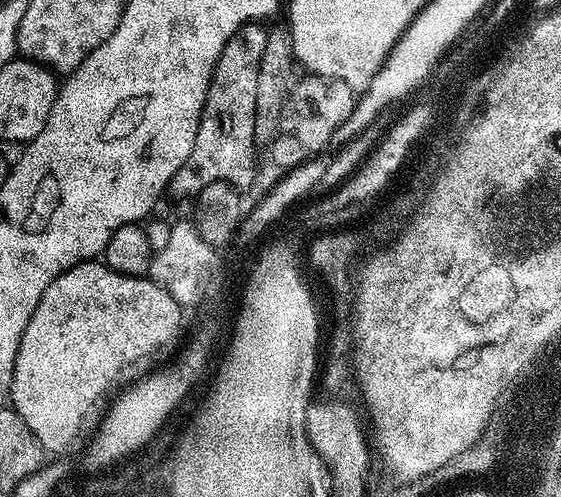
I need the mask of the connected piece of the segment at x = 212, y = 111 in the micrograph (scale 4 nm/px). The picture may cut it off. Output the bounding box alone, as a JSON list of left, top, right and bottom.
[170,22,268,199]

